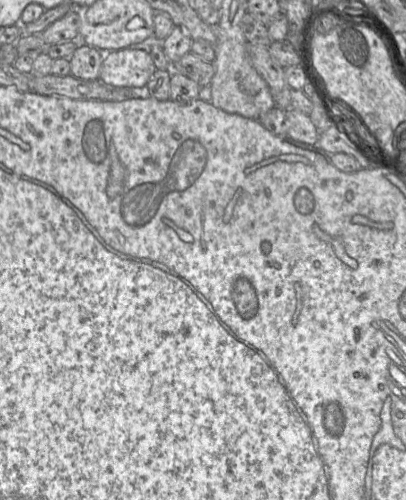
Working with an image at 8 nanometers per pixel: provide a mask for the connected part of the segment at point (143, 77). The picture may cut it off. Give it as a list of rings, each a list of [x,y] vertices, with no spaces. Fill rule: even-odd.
[[[141,48],[115,50],[103,61],[99,79],[116,87],[145,89],[156,71],[150,53]]]

